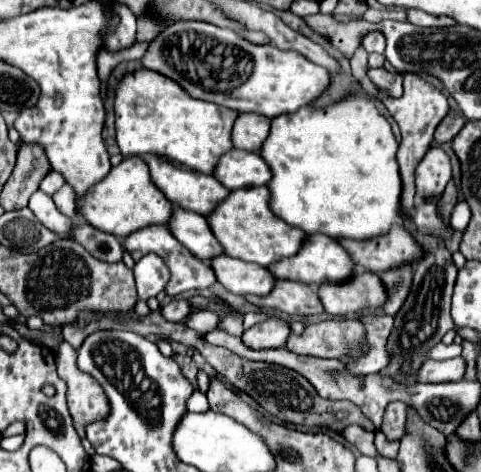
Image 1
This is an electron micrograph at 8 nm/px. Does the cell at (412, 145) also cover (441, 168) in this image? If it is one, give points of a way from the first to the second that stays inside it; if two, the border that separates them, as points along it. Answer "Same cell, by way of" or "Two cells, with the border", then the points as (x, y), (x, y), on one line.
Two cells, with the border (417, 201), (415, 173), (417, 167), (421, 164), (421, 161), (425, 158), (428, 148), (432, 146)

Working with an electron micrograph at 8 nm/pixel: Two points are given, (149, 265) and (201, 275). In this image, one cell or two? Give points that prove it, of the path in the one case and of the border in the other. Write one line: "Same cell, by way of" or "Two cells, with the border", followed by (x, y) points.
Two cells, with the border (136, 262), (139, 262), (148, 254), (157, 254), (161, 257), (165, 262), (166, 268), (169, 268), (170, 273), (169, 280), (166, 282), (163, 291)

